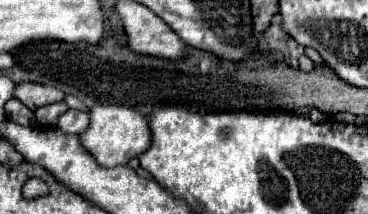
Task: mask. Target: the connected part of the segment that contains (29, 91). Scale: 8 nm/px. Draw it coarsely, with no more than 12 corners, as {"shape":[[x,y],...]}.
{"shape":[[37,83],[17,85],[19,101],[31,111],[59,103],[63,91]]}

